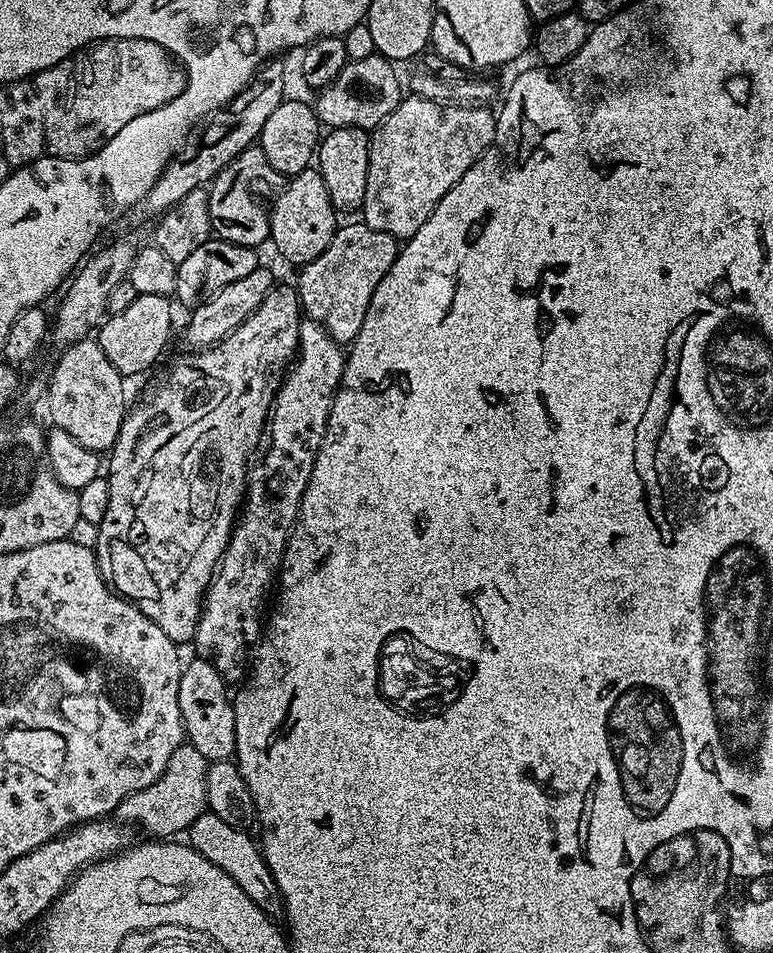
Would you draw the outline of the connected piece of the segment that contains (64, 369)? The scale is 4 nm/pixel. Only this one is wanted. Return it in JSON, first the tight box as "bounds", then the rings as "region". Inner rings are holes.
{"bounds":[46,339,126,453],"region":[[[99,339],[76,340],[61,352],[64,353],[52,372],[52,381],[49,379],[46,384],[51,423],[66,430],[66,434],[70,434],[74,442],[86,446],[86,450],[107,453],[114,446],[126,415],[125,377],[121,376],[114,362],[106,358]]]}

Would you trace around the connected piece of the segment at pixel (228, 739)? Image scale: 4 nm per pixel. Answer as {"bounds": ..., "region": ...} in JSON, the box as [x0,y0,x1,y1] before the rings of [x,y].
{"bounds":[178,658,236,762],"region":[[[199,658],[185,663],[180,669],[178,682],[178,710],[182,714],[184,734],[187,743],[198,750],[198,754],[209,762],[213,760],[232,760],[236,754],[236,735],[234,734],[233,697],[228,696],[229,685],[210,666],[210,662]]]}

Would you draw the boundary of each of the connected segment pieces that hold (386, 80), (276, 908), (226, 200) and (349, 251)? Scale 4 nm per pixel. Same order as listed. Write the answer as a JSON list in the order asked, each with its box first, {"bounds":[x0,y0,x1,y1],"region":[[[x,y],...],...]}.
[{"bounds":[314,54,402,130],"region":[[[379,54],[361,60],[349,60],[344,69],[324,88],[319,89],[317,100],[314,100],[316,116],[325,129],[334,128],[363,128],[375,130],[394,109],[399,106],[402,99],[402,80],[396,77],[397,65]]]},{"bounds":[186,810,285,921],"region":[[[206,810],[201,816],[194,818],[194,822],[186,833],[186,840],[193,850],[202,854],[202,858],[226,870],[226,874],[230,874],[230,878],[234,878],[234,882],[238,882],[238,886],[242,886],[242,890],[250,894],[254,903],[271,920],[283,921],[285,919],[284,901],[280,898],[278,882],[274,882],[274,874],[270,874],[270,866],[266,866],[259,843],[253,837],[251,840],[248,834],[247,831],[230,826],[230,822],[222,822],[218,814]]]},{"bounds":[208,146,286,249],"region":[[[258,146],[242,150],[238,158],[234,158],[221,172],[213,178],[208,188],[208,201],[210,202],[210,222],[212,231],[217,237],[226,242],[234,242],[238,246],[259,249],[260,243],[270,237],[270,212],[266,201],[275,197],[276,193],[284,187],[286,177],[274,166],[266,154]]]},{"bounds":[295,223,398,346],"region":[[[341,223],[334,238],[314,262],[299,269],[300,281],[295,281],[300,306],[307,319],[318,322],[342,346],[351,345],[352,339],[362,330],[362,318],[366,318],[366,306],[378,290],[378,282],[386,278],[386,270],[394,266],[398,251],[396,237],[382,230],[374,230],[369,224]]]}]

